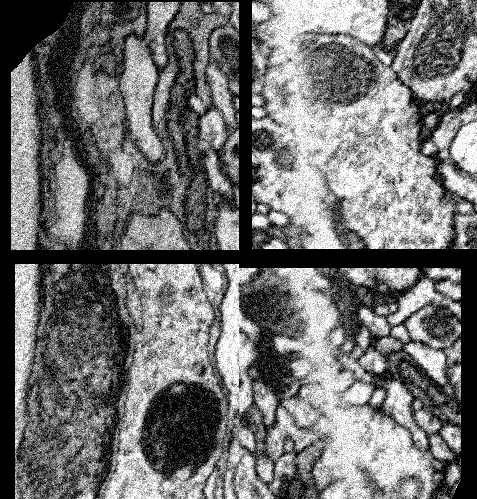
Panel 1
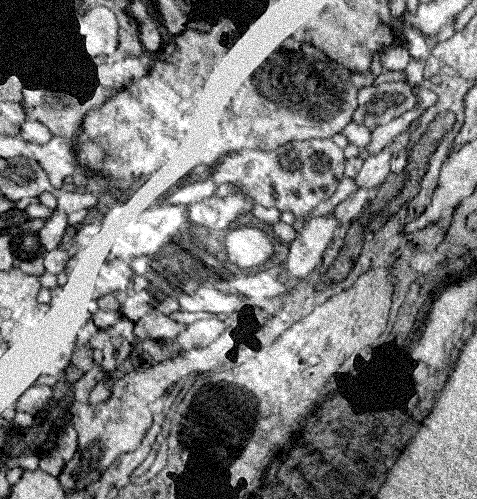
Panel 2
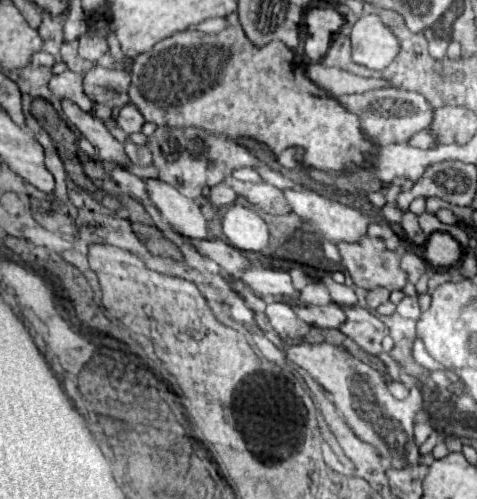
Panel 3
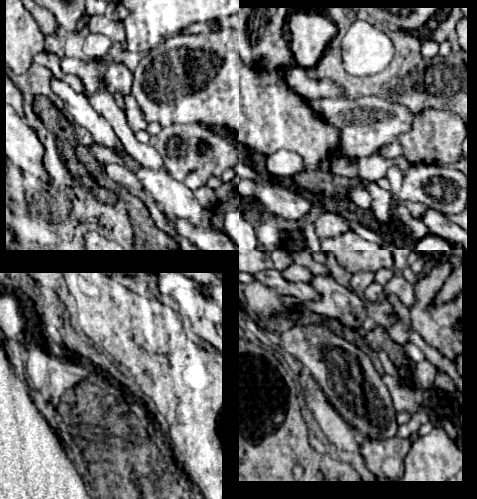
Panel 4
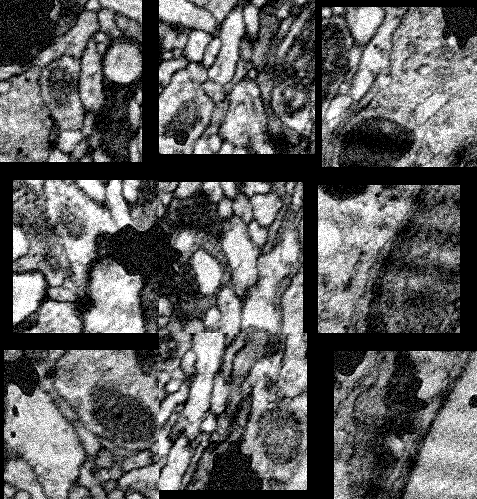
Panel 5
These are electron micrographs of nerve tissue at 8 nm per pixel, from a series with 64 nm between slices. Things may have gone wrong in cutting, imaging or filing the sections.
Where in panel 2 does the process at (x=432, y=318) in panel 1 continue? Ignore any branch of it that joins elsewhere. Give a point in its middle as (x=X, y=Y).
(x=19, y=179)

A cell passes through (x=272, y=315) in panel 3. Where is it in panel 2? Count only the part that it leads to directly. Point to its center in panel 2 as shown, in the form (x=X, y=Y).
(x=198, y=335)

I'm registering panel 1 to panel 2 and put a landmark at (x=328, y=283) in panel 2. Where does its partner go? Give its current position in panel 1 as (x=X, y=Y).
(x=197, y=234)

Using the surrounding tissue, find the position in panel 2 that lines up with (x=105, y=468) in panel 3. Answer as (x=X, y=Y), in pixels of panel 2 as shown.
(x=392, y=485)

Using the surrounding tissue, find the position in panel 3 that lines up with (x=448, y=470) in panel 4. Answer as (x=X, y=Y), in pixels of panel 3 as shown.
(x=464, y=489)

